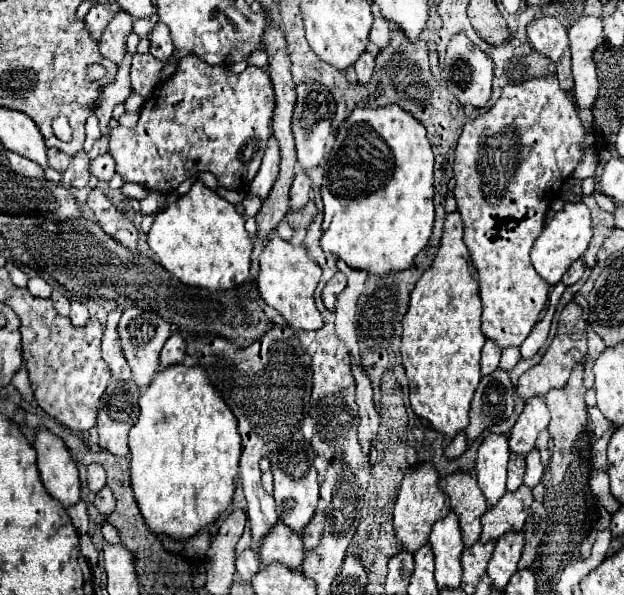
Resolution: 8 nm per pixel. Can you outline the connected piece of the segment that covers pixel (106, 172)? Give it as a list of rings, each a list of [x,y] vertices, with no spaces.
[[[102,154],[90,162],[90,172],[98,180],[108,182],[114,176],[114,158],[110,154]]]

